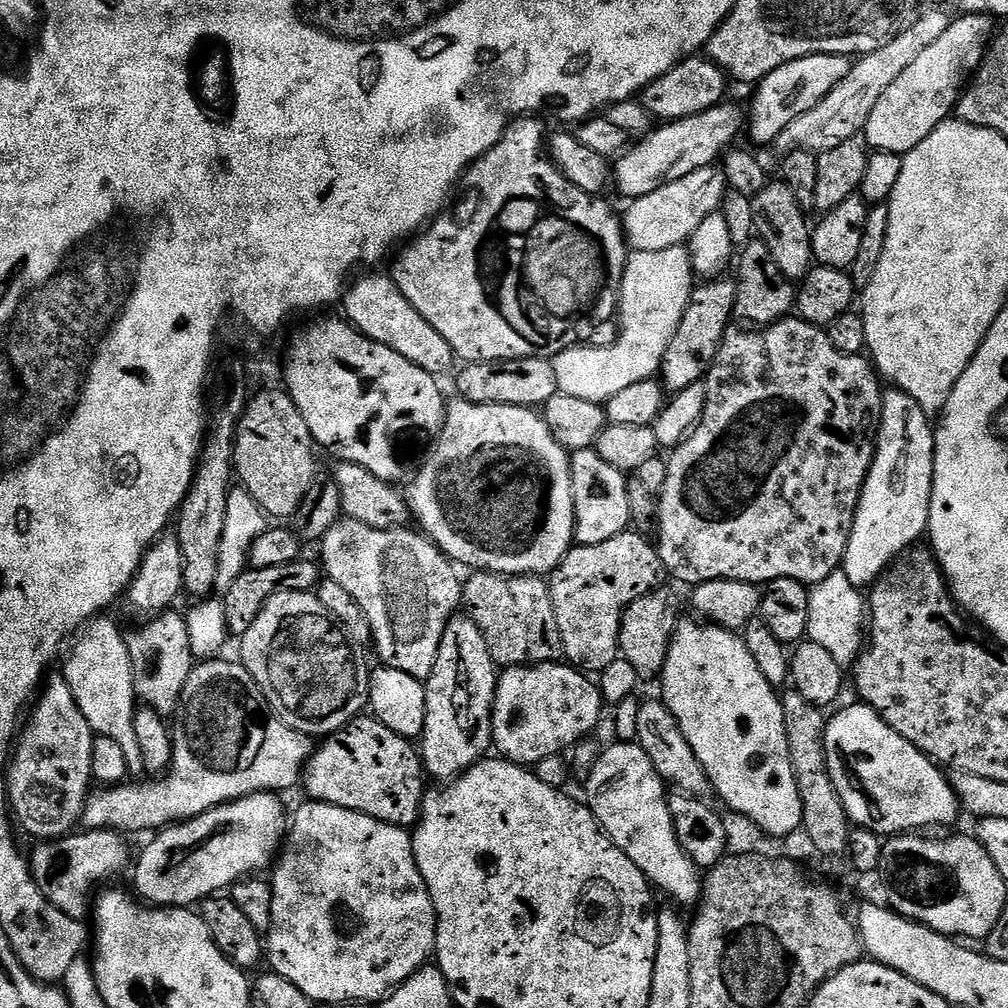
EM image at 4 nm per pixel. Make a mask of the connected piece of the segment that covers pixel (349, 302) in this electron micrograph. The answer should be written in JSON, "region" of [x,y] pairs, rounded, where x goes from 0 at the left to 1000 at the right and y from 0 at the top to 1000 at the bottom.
{"region":[[[388,273],[356,274],[348,279],[339,295],[340,313],[345,320],[363,335],[387,343],[387,347],[399,351],[399,355],[407,355],[407,359],[419,367],[430,371],[442,368],[450,360],[448,344],[431,323],[427,323],[427,319],[423,319],[423,315],[419,315],[419,312],[415,312],[415,308],[411,308],[411,304],[407,304],[407,300],[403,300]]]}

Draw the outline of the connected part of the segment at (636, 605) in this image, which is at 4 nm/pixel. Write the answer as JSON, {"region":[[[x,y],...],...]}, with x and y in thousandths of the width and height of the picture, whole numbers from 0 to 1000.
{"region":[[[662,581],[641,588],[621,604],[618,613],[615,614],[614,650],[621,657],[625,657],[625,661],[629,661],[632,676],[650,676],[658,667],[667,630],[676,611],[675,603],[671,600],[671,591]]]}

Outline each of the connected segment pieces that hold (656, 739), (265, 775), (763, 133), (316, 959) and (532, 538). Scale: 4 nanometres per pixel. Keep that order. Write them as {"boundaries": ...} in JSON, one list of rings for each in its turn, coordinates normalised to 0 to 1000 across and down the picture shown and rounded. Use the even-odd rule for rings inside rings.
{"boundaries":[[[[658,693],[639,694],[633,704],[633,728],[630,737],[635,739],[637,744],[641,744],[641,752],[653,764],[653,768],[658,772],[660,779],[667,778],[672,787],[681,790],[698,792],[703,789],[704,779],[702,769],[696,764],[688,744],[685,744],[685,736],[677,728],[673,716],[665,708],[665,704],[660,700]]],[[[206,653],[201,657],[195,658],[190,664],[188,673],[185,673],[185,681],[181,685],[181,692],[179,693],[179,701],[173,707],[173,713],[169,718],[171,728],[171,761],[167,763],[162,772],[151,772],[146,776],[148,778],[131,778],[135,776],[124,776],[114,780],[103,780],[98,784],[92,785],[88,789],[85,800],[83,801],[83,813],[81,814],[84,822],[92,821],[109,821],[112,825],[120,827],[128,827],[127,825],[143,825],[146,821],[150,823],[162,823],[176,815],[189,813],[191,810],[199,810],[201,806],[207,806],[209,802],[215,802],[218,798],[224,798],[228,794],[239,794],[242,790],[247,790],[253,786],[269,786],[271,788],[282,788],[285,782],[290,782],[299,777],[302,759],[306,757],[306,753],[312,745],[311,731],[293,726],[288,720],[284,720],[284,716],[280,716],[272,708],[272,704],[266,700],[264,692],[260,688],[260,685],[252,677],[252,673],[242,664],[242,660],[233,654],[222,655],[223,653]]],[[[804,55],[778,63],[758,76],[751,84],[745,105],[742,105],[742,134],[750,143],[767,144],[772,133],[789,117],[806,109],[842,72],[842,57]]],[[[310,794],[305,796],[294,806],[294,811],[289,811],[288,820],[284,825],[284,832],[280,837],[280,844],[277,846],[276,852],[273,854],[272,862],[274,866],[268,869],[268,876],[270,878],[270,921],[264,926],[264,952],[269,963],[274,964],[280,970],[284,970],[284,974],[292,974],[292,978],[296,978],[296,982],[300,982],[300,986],[304,986],[304,990],[311,997],[313,996],[369,996],[386,988],[392,980],[399,974],[403,974],[403,970],[407,970],[416,960],[422,959],[430,951],[433,942],[433,904],[431,903],[431,895],[427,895],[427,887],[423,883],[423,875],[419,875],[419,867],[413,858],[411,851],[411,843],[409,842],[409,830],[402,822],[397,821],[394,817],[384,817],[375,812],[367,812],[358,806],[351,804],[343,804],[339,800],[331,800],[330,798],[320,798],[318,794]]],[[[445,396],[440,422],[420,456],[421,461],[412,465],[403,480],[405,507],[418,520],[420,531],[445,556],[461,560],[464,565],[537,573],[551,567],[560,557],[571,530],[565,449],[550,435],[535,408]]]]}

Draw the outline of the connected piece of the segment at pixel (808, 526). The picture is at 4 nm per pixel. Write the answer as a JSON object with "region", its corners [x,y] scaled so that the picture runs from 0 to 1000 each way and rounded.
{"region":[[[789,312],[749,327],[742,323],[730,324],[723,323],[720,327],[716,343],[712,343],[712,351],[708,351],[708,359],[696,378],[700,383],[700,403],[693,419],[677,439],[666,445],[664,452],[667,453],[662,453],[660,478],[651,497],[651,547],[655,549],[660,568],[682,581],[705,575],[727,575],[757,581],[772,573],[788,573],[805,581],[823,573],[823,569],[827,569],[836,561],[853,487],[857,484],[869,449],[869,433],[873,429],[877,398],[877,389],[873,385],[875,377],[860,352],[835,351],[835,347],[829,346],[827,339],[823,339],[820,328],[814,322],[800,319]]]}

